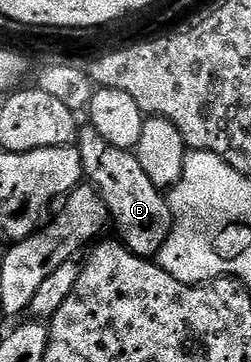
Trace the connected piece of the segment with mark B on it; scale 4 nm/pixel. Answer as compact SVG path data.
M90 128L80 129L77 145L83 177L105 200L108 211L113 215L113 226L119 229L118 241L135 257L154 259L175 222L168 195L156 187L149 176L145 176L145 168L141 168L138 153L122 150L101 140L98 132Z

